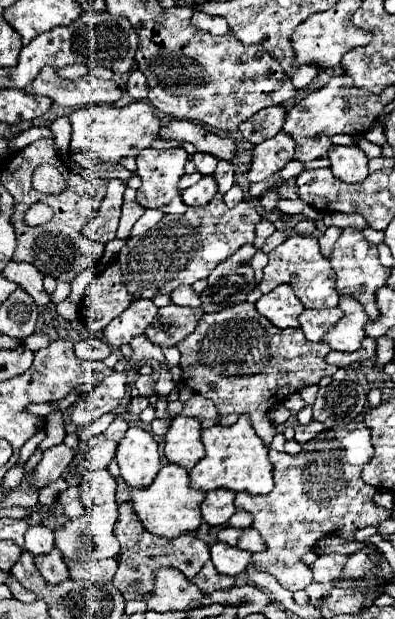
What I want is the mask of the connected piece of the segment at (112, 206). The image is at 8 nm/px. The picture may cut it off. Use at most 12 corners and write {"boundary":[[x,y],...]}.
{"boundary":[[109,181],[97,217],[83,231],[89,239],[115,239],[123,181]]}

